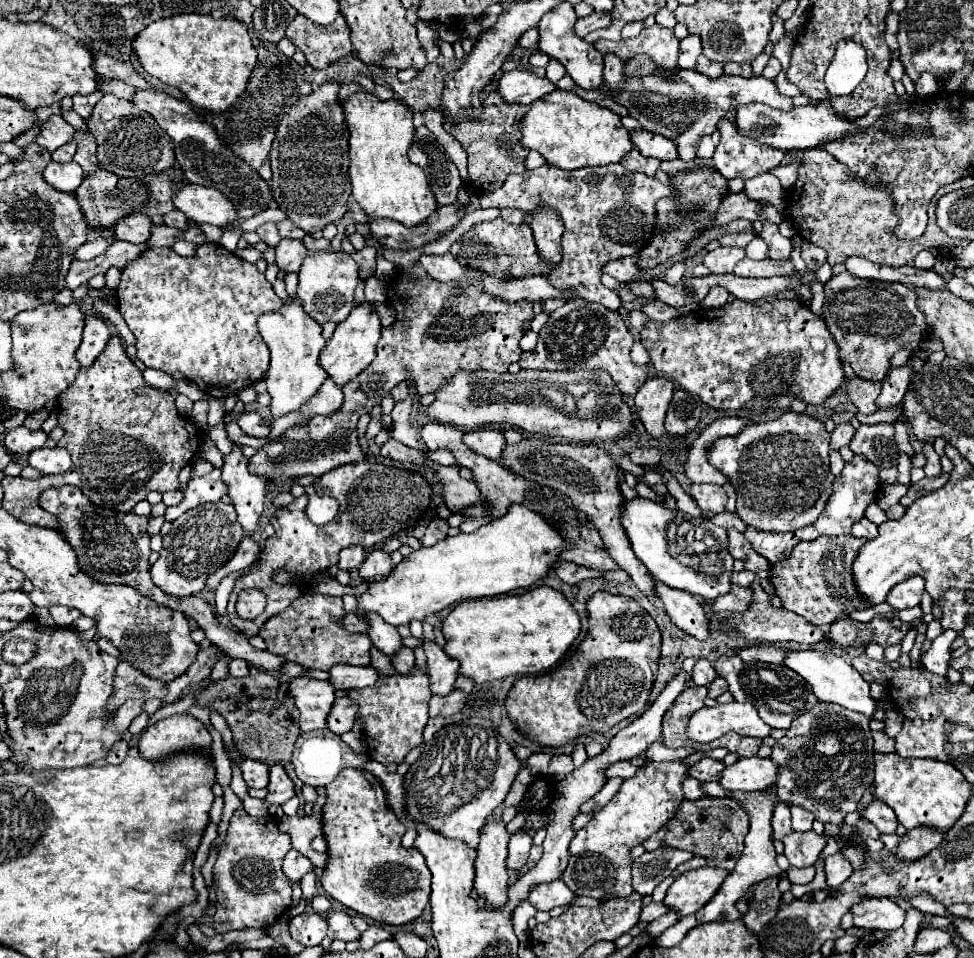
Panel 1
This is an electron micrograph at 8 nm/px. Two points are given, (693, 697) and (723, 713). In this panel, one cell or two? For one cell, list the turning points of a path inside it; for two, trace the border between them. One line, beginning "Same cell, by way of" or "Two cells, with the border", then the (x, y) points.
Two cells, with the border (697, 743), (691, 741), (691, 738), (688, 738), (687, 727), (690, 718), (697, 711), (700, 711), (700, 708), (703, 708), (705, 706)

